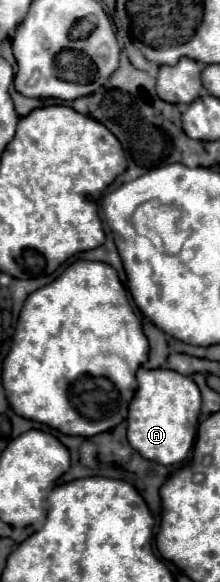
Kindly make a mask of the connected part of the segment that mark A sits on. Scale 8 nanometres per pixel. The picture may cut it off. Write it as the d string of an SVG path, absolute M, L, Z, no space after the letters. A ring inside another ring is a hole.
M139 369L137 371L139 389L129 403L127 415L127 439L141 457L157 461L161 465L181 463L195 441L201 393L191 377L185 377L171 369Z

